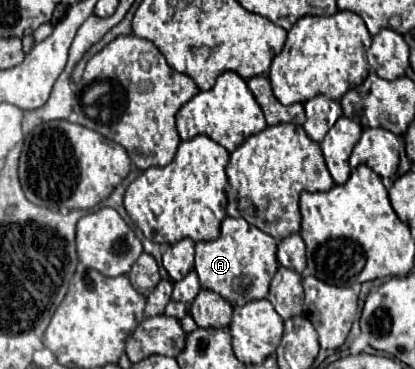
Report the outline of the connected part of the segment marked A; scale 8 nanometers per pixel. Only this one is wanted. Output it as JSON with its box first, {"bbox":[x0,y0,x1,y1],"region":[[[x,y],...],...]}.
{"bbox":[195,216,279,306],"region":[[[227,216],[221,222],[221,236],[217,240],[197,242],[197,248],[195,248],[195,272],[199,274],[199,280],[201,280],[203,288],[217,292],[225,300],[229,300],[233,306],[243,306],[243,304],[247,304],[251,300],[261,300],[261,298],[265,298],[269,294],[271,278],[275,276],[275,270],[279,268],[275,250],[277,250],[275,238],[261,232],[257,226],[251,226],[243,218]]]}

